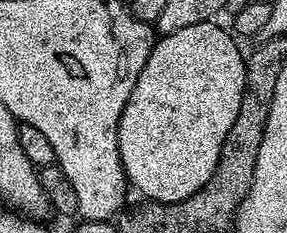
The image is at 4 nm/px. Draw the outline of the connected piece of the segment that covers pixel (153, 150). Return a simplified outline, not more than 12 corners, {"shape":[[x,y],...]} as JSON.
{"shape":[[215,21],[156,38],[119,117],[142,198],[211,180],[247,91]]}

